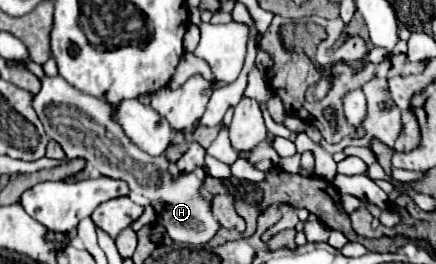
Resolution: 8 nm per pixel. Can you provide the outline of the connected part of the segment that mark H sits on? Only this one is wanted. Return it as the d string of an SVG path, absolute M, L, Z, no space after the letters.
M62 76L42 78L42 90L34 96L34 110L44 124L46 134L56 140L66 152L68 160L82 158L88 166L102 176L122 178L130 190L150 200L156 216L156 224L164 226L174 242L186 242L190 246L206 244L220 230L220 222L210 210L210 200L202 200L200 184L188 184L186 174L172 176L168 172L168 158L154 158L140 150L112 118L114 110L98 98L90 98L80 90L74 90Z

